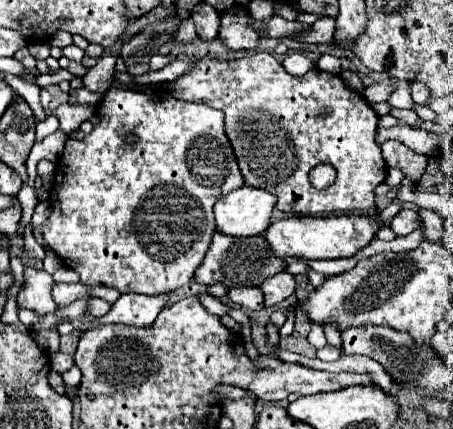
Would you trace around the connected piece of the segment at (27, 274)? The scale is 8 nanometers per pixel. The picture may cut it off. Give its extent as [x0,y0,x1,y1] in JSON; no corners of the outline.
[17,260,57,314]

